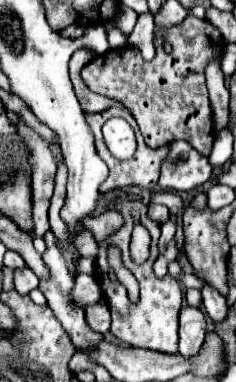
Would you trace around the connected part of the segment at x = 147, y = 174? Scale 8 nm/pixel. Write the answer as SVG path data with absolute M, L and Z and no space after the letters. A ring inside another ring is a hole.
M112 107L112 109L108 109L106 113L92 113L92 115L86 115L86 121L88 121L88 125L92 127L96 151L98 151L98 155L104 159L104 163L106 163L106 165L108 165L108 169L110 169L110 173L108 173L108 179L106 179L106 181L104 181L99 188L101 193L112 191L112 189L120 189L120 187L126 187L126 185L136 185L136 187L140 187L140 189L154 189L154 187L156 187L156 183L158 183L158 177L160 177L160 165L162 165L162 161L166 159L166 155L168 155L168 149L170 149L168 145L166 145L166 147L160 147L160 149L150 149L148 145L144 145L144 141L142 141L142 135L138 133L138 125L136 125L134 117L132 117L132 115L130 115L126 109ZM112 117L124 117L124 119L130 123L130 127L136 131L138 149L136 149L136 153L134 153L134 157L132 157L132 159L120 161L120 159L112 157L112 153L108 151L108 147L106 147L106 143L104 143L104 139L102 139L102 131L100 131L100 129L102 129L102 125L106 123L106 119L112 119Z

